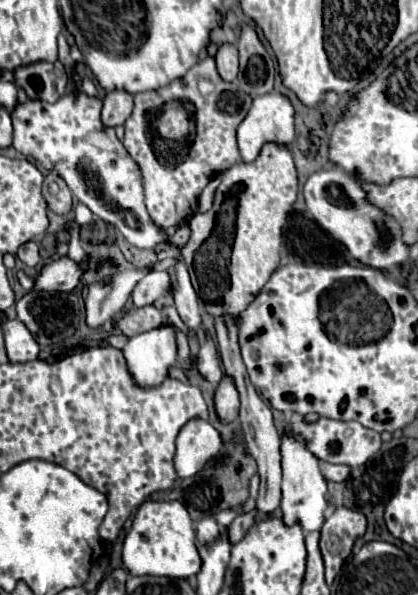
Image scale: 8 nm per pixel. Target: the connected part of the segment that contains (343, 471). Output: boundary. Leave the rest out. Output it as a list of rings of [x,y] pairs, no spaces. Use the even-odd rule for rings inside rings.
[[[324,462],[324,464],[322,464],[322,474],[324,474],[326,480],[332,480],[332,482],[346,482],[348,476],[352,474],[352,468],[348,468],[348,466],[334,466],[334,464]]]

